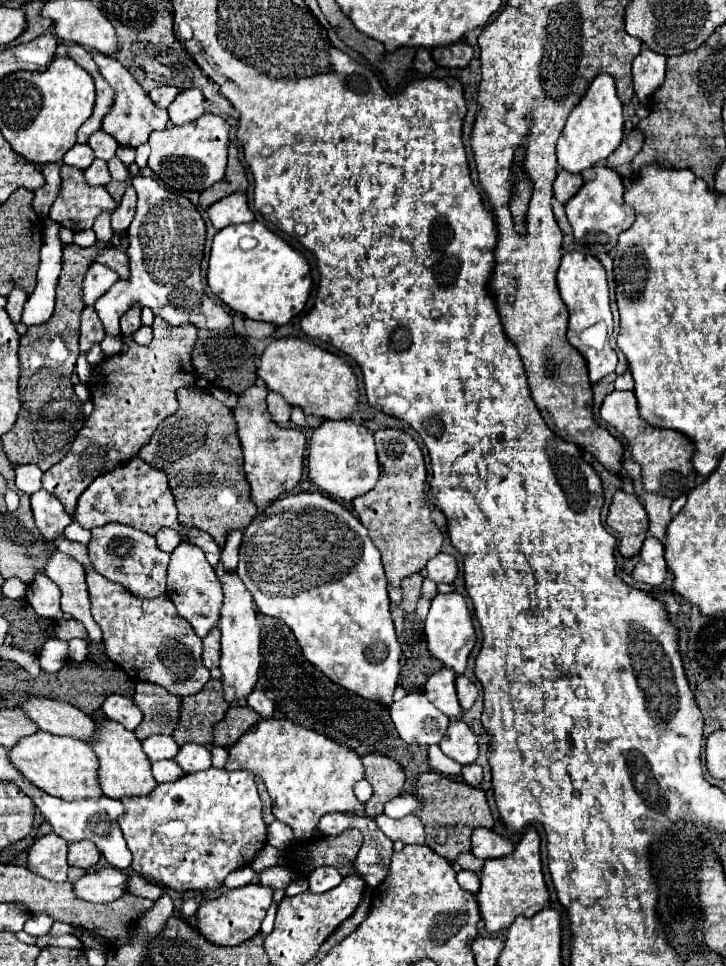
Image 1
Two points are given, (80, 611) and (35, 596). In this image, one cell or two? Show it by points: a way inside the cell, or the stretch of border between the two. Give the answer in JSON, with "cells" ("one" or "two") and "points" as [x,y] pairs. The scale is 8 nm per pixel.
{"cells":"two","points":[[44,573],[59,587],[59,590],[61,591],[60,607],[64,613]]}

